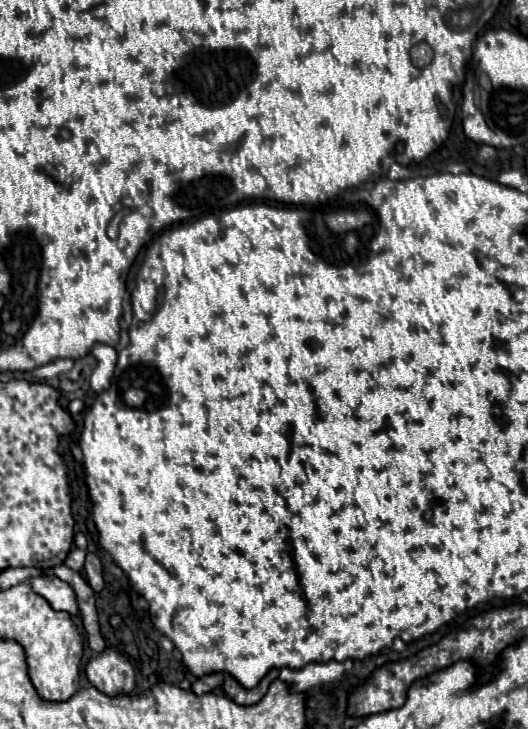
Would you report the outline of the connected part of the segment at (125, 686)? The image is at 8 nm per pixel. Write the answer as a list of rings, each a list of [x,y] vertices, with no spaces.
[[[105,649],[101,655],[91,659],[85,671],[91,687],[109,697],[131,695],[135,689],[133,667],[117,649]]]

